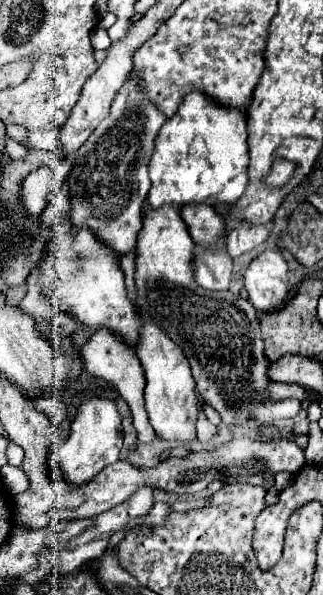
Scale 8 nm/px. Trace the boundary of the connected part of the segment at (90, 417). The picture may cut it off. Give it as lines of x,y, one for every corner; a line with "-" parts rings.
86,396
76,410
66,442
62,442
50,452
52,476
70,480
72,484
82,484
90,480
104,466
118,460
118,454
122,450
122,436
124,436
122,416
118,414
114,400
100,398
100,396

